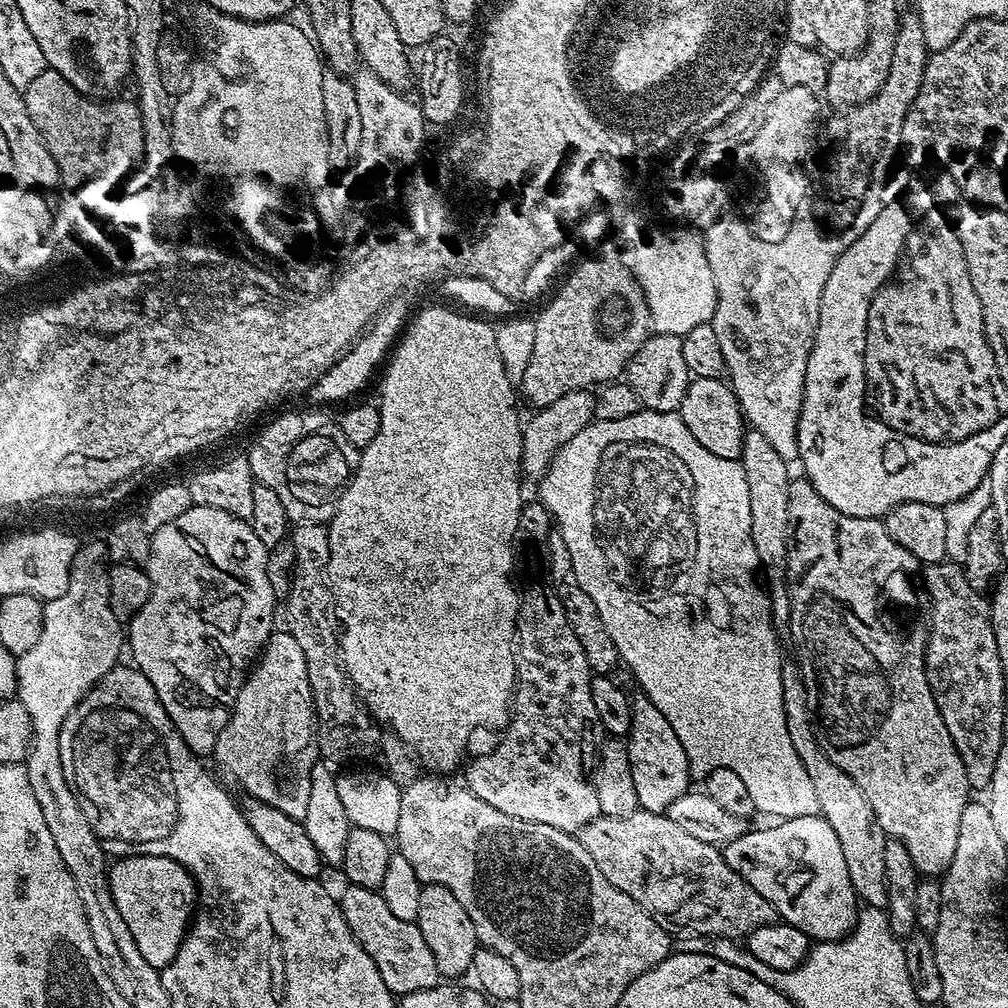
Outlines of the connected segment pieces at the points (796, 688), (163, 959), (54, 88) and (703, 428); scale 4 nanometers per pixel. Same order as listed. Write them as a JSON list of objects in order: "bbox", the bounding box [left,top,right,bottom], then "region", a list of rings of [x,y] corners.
[{"bbox":[782,660,888,909],"region":[[[792,660],[782,663],[782,702],[786,714],[786,730],[790,734],[790,743],[798,754],[806,774],[810,774],[810,782],[814,782],[814,794],[818,794],[819,815],[824,816],[831,835],[838,838],[842,845],[842,854],[846,857],[846,868],[850,870],[850,882],[854,886],[857,897],[870,907],[887,909],[888,894],[886,892],[886,839],[882,826],[878,826],[878,818],[874,810],[870,810],[870,802],[866,794],[832,761],[826,751],[821,737],[818,735],[814,716],[808,713],[808,692],[800,678],[800,670]]]},{"bbox":[107,856,198,969],"region":[[[126,856],[107,869],[108,889],[112,892],[114,906],[122,914],[122,922],[134,934],[142,958],[150,966],[162,969],[178,954],[180,944],[190,927],[194,909],[198,904],[198,889],[182,865],[168,856]]]},{"bbox":[23,70,144,200],"region":[[[51,70],[38,74],[38,78],[34,78],[34,82],[30,82],[30,86],[23,89],[23,93],[26,110],[30,110],[34,126],[38,126],[54,162],[58,162],[63,187],[85,188],[86,191],[92,192],[94,199],[104,200],[112,191],[115,193],[141,163],[144,155],[144,135],[140,106],[135,99],[112,98],[107,102],[97,102],[80,95],[74,90],[74,86],[70,86],[70,82],[66,82],[66,78],[62,78],[62,74]]]},{"bbox":[678,377,746,460],"region":[[[695,377],[682,398],[678,414],[686,430],[690,430],[690,434],[694,434],[694,438],[710,450],[710,454],[718,454],[718,458],[727,460],[739,460],[744,450],[746,417],[740,400],[723,379]]]}]

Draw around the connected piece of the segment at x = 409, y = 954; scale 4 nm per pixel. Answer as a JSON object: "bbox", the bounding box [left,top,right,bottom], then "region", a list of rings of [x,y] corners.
{"bbox":[338,884,442,997],"region":[[[357,884],[345,889],[338,896],[342,914],[362,950],[374,958],[374,966],[378,966],[382,982],[386,982],[392,993],[397,997],[409,996],[411,992],[430,990],[441,983],[442,977],[434,962],[434,954],[430,954],[430,946],[426,946],[426,938],[422,938],[422,930],[415,922],[394,915],[379,891]]]}

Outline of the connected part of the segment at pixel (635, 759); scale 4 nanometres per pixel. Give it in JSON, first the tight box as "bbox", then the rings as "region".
{"bbox":[626,694,694,813],"region":[[[643,694],[632,696],[632,725],[626,737],[626,747],[640,808],[646,812],[667,813],[671,804],[690,791],[691,784],[688,783],[693,783],[694,777],[686,750],[682,742],[678,742],[678,734],[674,734],[674,726],[666,722],[666,714]]]}

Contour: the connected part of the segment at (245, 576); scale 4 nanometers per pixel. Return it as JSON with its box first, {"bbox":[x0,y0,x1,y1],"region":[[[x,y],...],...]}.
{"bbox":[126,506,278,754],"region":[[[193,506],[186,509],[182,514],[178,514],[178,518],[174,518],[174,522],[166,522],[166,526],[162,526],[158,531],[151,533],[150,539],[152,552],[148,555],[146,571],[152,583],[152,593],[146,606],[142,606],[142,610],[133,616],[127,625],[126,640],[130,648],[132,644],[132,656],[136,659],[133,660],[135,667],[139,668],[144,673],[145,678],[154,686],[156,696],[162,702],[168,717],[176,723],[178,734],[184,739],[188,749],[197,754],[211,753],[216,747],[218,734],[232,716],[232,707],[238,698],[238,690],[244,685],[244,678],[250,665],[259,657],[265,642],[274,631],[272,611],[275,608],[277,611],[278,599],[271,590],[270,581],[266,576],[269,549],[264,548],[262,542],[258,542],[254,530],[249,526],[247,520],[240,520],[222,510],[214,510],[210,506],[202,506],[201,508]]]}

